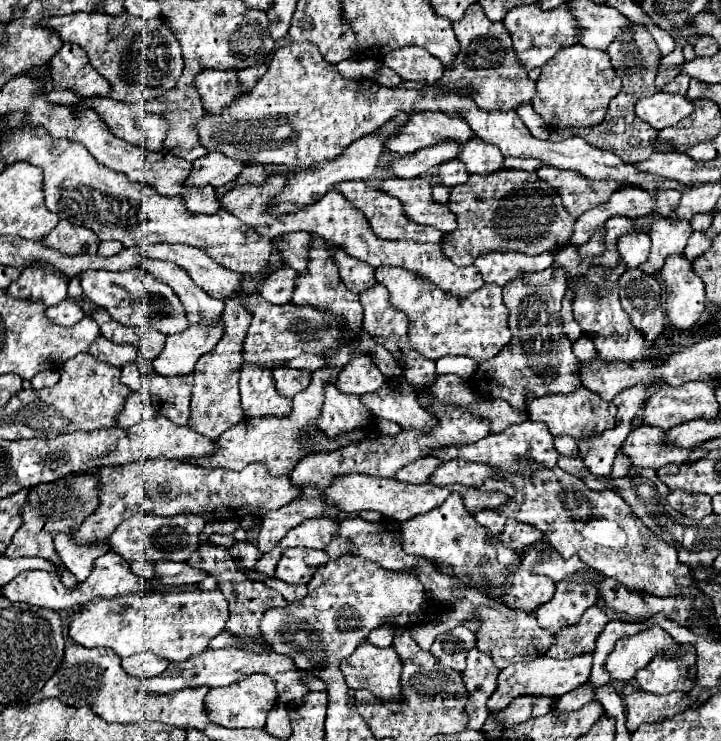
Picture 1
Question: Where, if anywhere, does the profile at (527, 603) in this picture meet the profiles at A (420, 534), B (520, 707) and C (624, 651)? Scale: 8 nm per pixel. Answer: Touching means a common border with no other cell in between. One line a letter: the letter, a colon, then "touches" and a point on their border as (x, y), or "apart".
A: touches (510, 580)
B: apart
C: apart

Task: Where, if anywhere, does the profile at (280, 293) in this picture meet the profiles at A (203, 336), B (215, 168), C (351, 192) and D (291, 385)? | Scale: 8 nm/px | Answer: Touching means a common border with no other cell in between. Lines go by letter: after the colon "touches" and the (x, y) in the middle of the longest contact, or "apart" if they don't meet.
A: apart
B: apart
C: apart
D: apart

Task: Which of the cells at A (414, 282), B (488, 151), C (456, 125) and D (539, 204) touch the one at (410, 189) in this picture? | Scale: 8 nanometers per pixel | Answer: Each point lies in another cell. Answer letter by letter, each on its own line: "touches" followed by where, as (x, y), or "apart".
A: apart
B: apart
C: apart
D: touches (455, 220)

